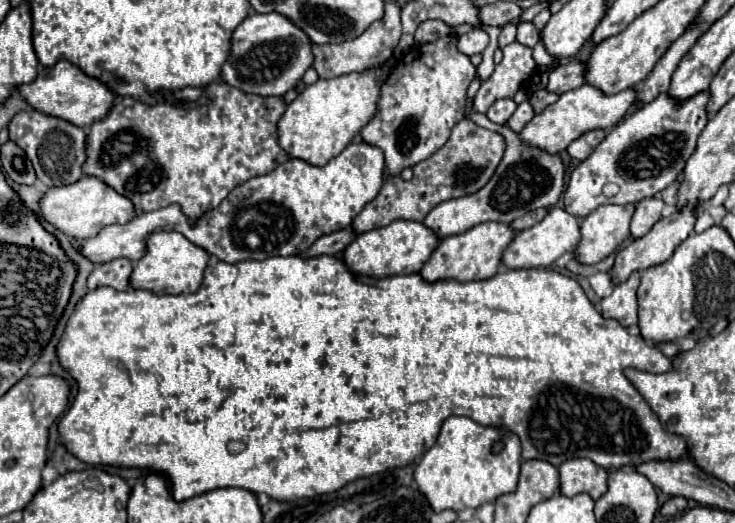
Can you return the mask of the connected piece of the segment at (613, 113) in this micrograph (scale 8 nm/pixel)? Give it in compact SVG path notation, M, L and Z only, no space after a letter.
M582 85L578 89L562 93L554 105L548 105L540 115L534 115L534 119L524 127L520 137L526 143L544 147L546 151L552 151L552 153L560 153L586 131L614 127L632 109L634 99L636 99L636 91L632 87L616 95L606 95L594 85Z

